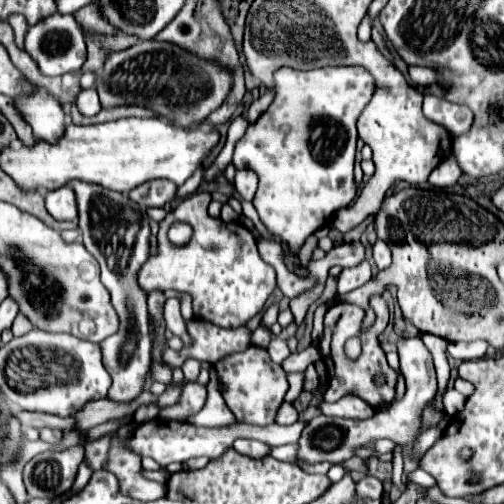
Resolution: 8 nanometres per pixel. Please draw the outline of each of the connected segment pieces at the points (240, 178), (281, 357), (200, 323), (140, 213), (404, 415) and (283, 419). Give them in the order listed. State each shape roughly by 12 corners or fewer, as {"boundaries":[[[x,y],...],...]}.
{"boundaries":[[[238,170],[234,184],[240,198],[252,202],[258,186],[252,170]],[[296,324],[282,330],[276,340],[270,342],[268,354],[274,364],[290,356],[286,340],[296,334]],[[188,320],[190,348],[164,350],[164,362],[178,368],[186,358],[216,364],[244,352],[252,332]],[[68,182],[86,250],[118,312],[100,342],[108,398],[134,400],[150,370],[138,270],[150,218],[126,194]],[[420,338],[396,342],[406,394],[366,420],[314,416],[296,460],[342,464],[388,438],[410,446],[436,394]],[[284,402],[276,412],[276,422],[282,426],[298,420],[296,408]]]}

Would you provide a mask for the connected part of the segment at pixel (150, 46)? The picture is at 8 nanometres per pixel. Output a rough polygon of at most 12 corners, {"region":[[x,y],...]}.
{"region":[[168,42],[110,54],[102,108],[148,106],[182,128],[230,92],[230,74]]}

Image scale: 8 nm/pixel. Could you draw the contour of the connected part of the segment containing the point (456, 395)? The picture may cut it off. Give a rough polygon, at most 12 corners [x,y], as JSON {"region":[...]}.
{"region":[[450,388],[444,394],[444,410],[454,416],[462,410],[466,396]]}

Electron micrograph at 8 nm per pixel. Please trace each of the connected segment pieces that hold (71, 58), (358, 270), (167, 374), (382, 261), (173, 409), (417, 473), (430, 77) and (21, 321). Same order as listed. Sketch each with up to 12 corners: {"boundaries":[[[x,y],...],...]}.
{"boundaries":[[[52,14],[26,34],[44,76],[80,70],[84,34],[74,16]],[[370,264],[344,268],[338,276],[338,296],[364,286],[372,274]],[[154,364],[154,380],[170,384],[172,370],[164,364]],[[376,240],[374,260],[380,270],[390,266],[386,242]],[[188,382],[178,406],[162,408],[160,416],[186,420],[202,410],[208,390]],[[414,470],[408,478],[410,482],[430,488],[438,486],[436,480],[424,472]],[[410,66],[414,86],[430,86],[438,82],[432,68]],[[18,314],[12,332],[14,336],[24,336],[32,330],[22,314]]]}

